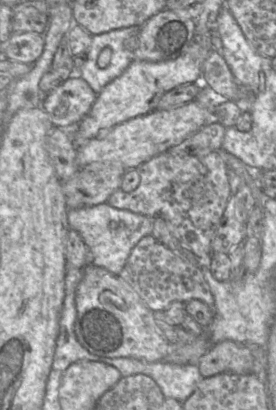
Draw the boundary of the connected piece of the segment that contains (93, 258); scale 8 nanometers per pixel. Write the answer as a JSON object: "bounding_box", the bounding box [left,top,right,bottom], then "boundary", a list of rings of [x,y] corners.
{"bounding_box":[68,202,153,275],"boundary":[[[107,202],[95,206],[68,210],[68,223],[85,242],[90,263],[118,275],[124,268],[135,245],[145,236],[152,234],[153,219],[124,209],[116,209]]]}

